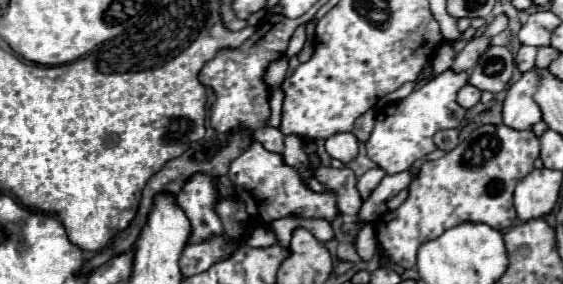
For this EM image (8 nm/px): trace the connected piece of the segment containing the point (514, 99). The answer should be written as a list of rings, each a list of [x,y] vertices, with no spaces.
[[[525,72],[521,80],[513,82],[503,102],[503,124],[515,130],[527,130],[541,120],[541,108],[533,100],[537,86],[535,72]]]

